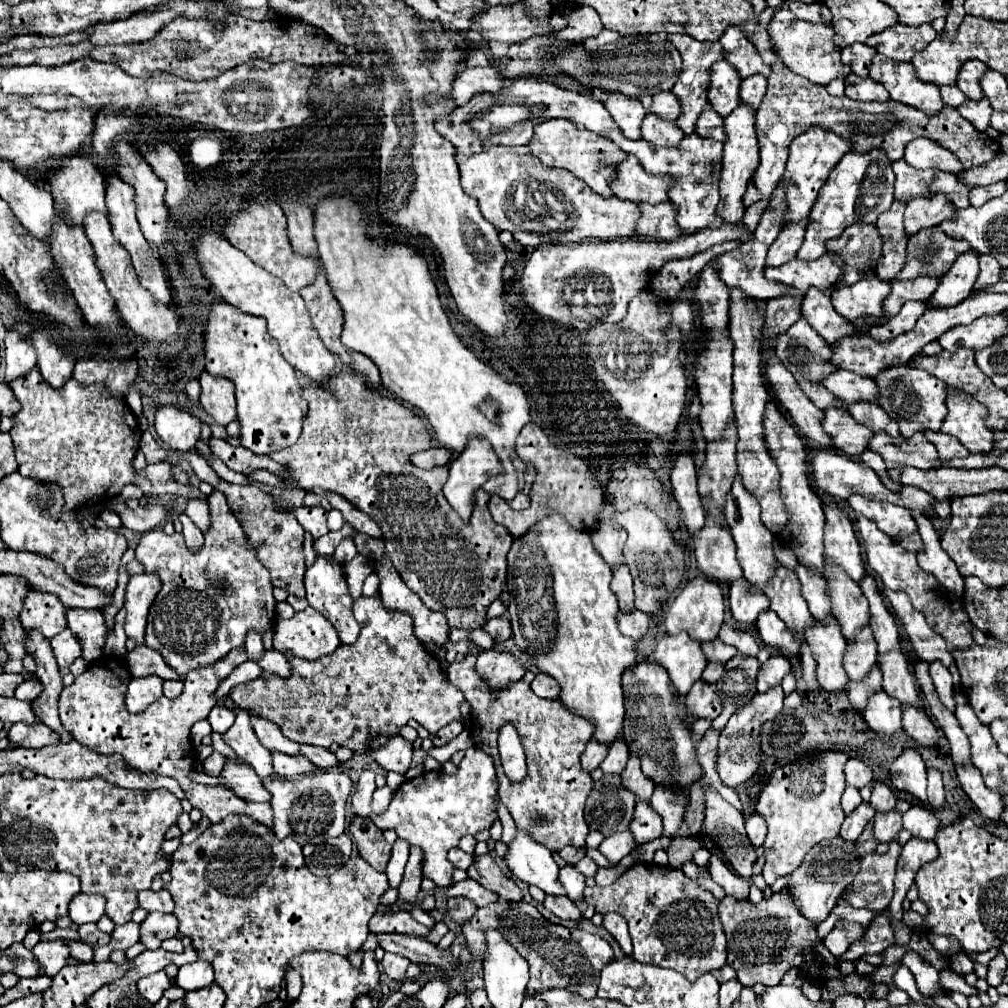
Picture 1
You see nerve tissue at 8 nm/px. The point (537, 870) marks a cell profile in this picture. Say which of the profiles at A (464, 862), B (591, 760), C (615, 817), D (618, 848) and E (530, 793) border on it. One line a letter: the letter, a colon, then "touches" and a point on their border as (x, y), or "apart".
A: apart
B: apart
C: apart
D: apart
E: touches (535, 838)

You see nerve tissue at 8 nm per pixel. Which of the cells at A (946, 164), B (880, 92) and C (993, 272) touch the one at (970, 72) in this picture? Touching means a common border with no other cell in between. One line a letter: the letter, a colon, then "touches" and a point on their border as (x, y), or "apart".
A: apart
B: apart
C: apart

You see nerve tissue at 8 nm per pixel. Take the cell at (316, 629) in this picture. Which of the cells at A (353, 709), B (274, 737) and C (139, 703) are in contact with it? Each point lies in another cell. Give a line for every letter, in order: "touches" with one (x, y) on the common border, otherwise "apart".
A: touches (313, 660)
B: apart
C: apart

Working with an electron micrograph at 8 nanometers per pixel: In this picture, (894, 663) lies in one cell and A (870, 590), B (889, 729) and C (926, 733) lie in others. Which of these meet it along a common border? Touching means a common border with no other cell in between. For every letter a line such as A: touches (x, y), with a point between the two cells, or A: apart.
A: touches (889, 650)
B: touches (891, 698)
C: touches (913, 706)

